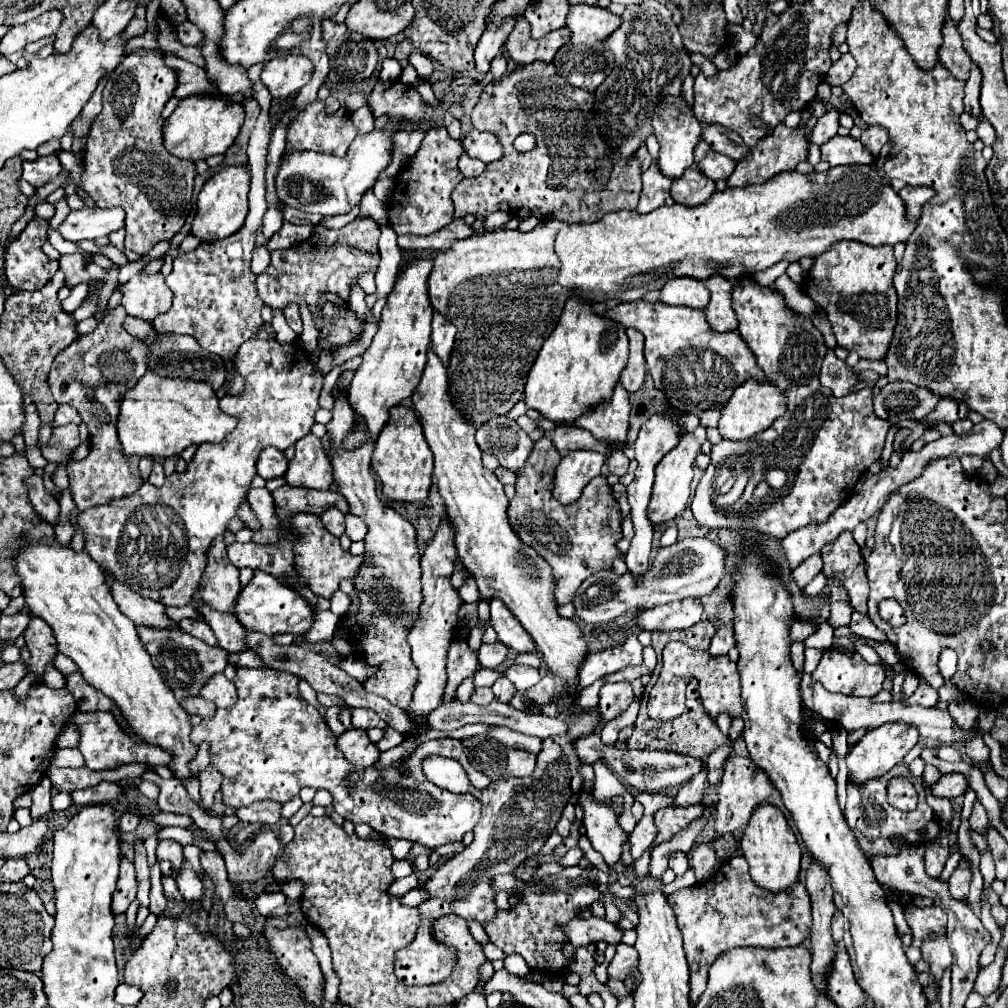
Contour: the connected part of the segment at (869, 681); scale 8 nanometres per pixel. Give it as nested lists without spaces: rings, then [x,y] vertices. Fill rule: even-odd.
[[[824,650],[824,656],[812,678],[820,680],[820,684],[832,692],[842,692],[846,696],[874,696],[878,690],[882,690],[884,670],[880,664],[868,664],[860,654],[848,656],[838,650]]]

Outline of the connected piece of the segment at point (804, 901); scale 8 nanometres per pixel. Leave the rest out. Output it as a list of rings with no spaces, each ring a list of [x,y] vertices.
[[[742,856],[730,858],[730,862],[724,862],[716,872],[718,876],[714,876],[712,882],[702,882],[700,886],[694,884],[694,886],[676,890],[668,898],[680,932],[684,936],[684,952],[690,966],[690,1002],[692,1004],[696,1004],[700,994],[706,990],[708,968],[722,952],[736,946],[760,946],[760,948],[798,946],[808,938],[808,928],[812,926],[810,900],[808,900],[808,892],[804,884],[796,884],[794,890],[780,892],[780,894],[764,892],[762,888],[756,888],[756,884],[752,884],[752,878],[748,876],[748,862]]]

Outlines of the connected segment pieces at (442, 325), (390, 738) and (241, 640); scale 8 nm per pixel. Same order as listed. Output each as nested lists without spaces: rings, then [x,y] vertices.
[[[434,312],[432,320],[432,352],[448,366],[448,356],[454,344],[456,326],[450,324],[440,312]]]
[[[386,726],[386,734],[384,734],[384,738],[376,746],[378,746],[380,752],[386,752],[386,750],[390,750],[390,748],[402,744],[402,742],[404,742],[404,736],[400,732],[396,732],[396,730],[392,730],[392,728]]]
[[[202,606],[200,614],[204,620],[210,624],[214,630],[218,644],[226,648],[228,652],[244,652],[246,650],[246,636],[248,630],[240,628],[240,622],[236,620],[234,614],[224,614],[224,612],[212,612],[212,608]]]

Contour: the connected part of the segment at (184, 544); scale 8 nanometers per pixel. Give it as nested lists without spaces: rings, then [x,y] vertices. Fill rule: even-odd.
[[[264,324],[260,336],[256,336],[256,340],[250,340],[248,344],[242,344],[240,352],[236,354],[234,360],[236,370],[246,378],[244,392],[242,396],[238,394],[220,398],[220,408],[224,408],[226,414],[238,418],[238,426],[232,430],[232,434],[228,434],[220,444],[218,442],[200,444],[196,456],[188,464],[188,470],[184,474],[174,472],[172,476],[168,476],[160,490],[158,488],[154,490],[152,484],[144,482],[144,486],[138,492],[126,496],[124,500],[112,500],[112,504],[90,508],[88,512],[78,514],[78,526],[86,534],[86,552],[100,564],[104,572],[108,572],[118,582],[126,584],[130,590],[156,592],[154,598],[166,606],[190,604],[206,572],[208,550],[214,538],[222,536],[228,530],[228,522],[232,518],[238,518],[238,508],[246,502],[252,478],[257,474],[258,454],[266,446],[278,446],[278,450],[284,452],[286,448],[294,446],[304,434],[310,434],[310,428],[314,424],[314,412],[320,408],[318,396],[324,384],[324,380],[314,370],[318,352],[306,358],[308,352],[298,350],[298,344],[280,346],[272,338],[272,334],[274,334],[272,326]],[[154,500],[170,508],[174,514],[154,512]]]

